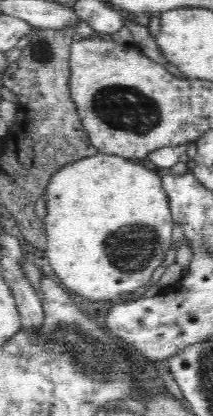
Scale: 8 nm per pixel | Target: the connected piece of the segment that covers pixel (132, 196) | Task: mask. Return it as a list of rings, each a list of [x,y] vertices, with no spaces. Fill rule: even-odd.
[[[95,153],[91,157],[84,157],[77,161],[69,162],[60,167],[51,176],[50,182],[46,185],[45,205],[47,215],[44,217],[47,238],[47,259],[56,276],[64,283],[68,290],[92,302],[115,303],[117,295],[132,295],[140,287],[148,286],[157,277],[161,270],[161,263],[171,249],[171,233],[173,233],[173,220],[169,207],[169,198],[162,186],[161,171],[147,169],[138,161],[104,153]]]

